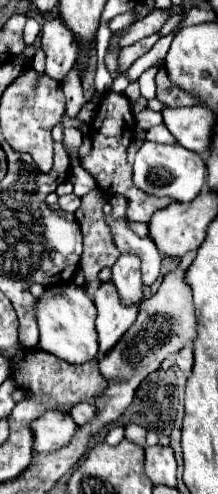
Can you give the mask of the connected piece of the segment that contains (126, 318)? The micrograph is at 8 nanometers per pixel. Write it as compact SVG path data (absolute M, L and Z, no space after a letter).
M104 282L94 294L94 304L98 310L96 330L100 340L100 354L108 352L136 320L138 306L122 306L120 302L122 300L118 300L118 290L114 288L114 282Z

